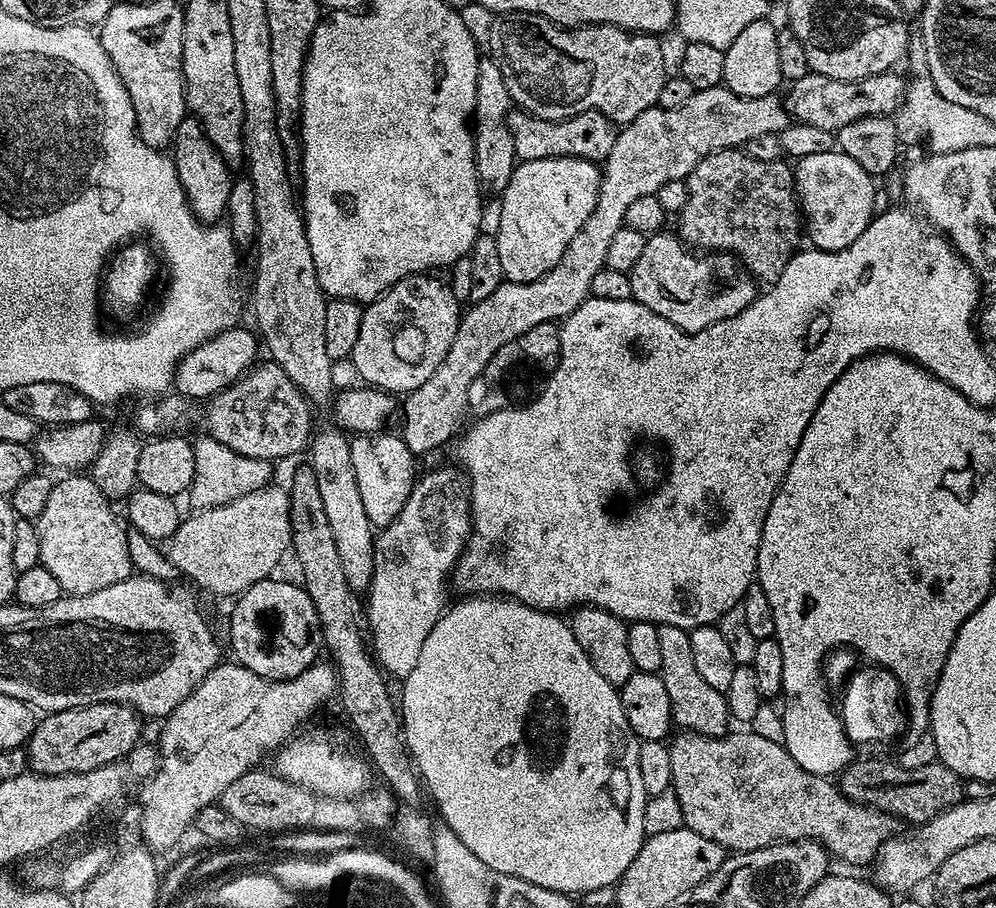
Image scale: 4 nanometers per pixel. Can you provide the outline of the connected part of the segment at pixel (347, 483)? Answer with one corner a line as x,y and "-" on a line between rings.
335,426
329,428
317,427
310,437
310,467
318,482
318,494
322,498
322,507
326,510
326,519
330,521
330,531
334,533
334,546
338,546
338,559
342,561
342,574
346,574
346,582
357,594
367,593
374,572
376,557
376,536
370,519
362,506
361,491
358,490
357,479
354,476
353,459
350,458
349,437

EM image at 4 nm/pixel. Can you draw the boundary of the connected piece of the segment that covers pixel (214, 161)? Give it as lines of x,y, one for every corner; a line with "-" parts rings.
186,118
178,126
176,136
170,145
172,164
178,170
178,182
182,182
182,190
192,207
192,213
201,224
209,226
217,223
225,215
232,189
233,173
210,138
204,133
200,121

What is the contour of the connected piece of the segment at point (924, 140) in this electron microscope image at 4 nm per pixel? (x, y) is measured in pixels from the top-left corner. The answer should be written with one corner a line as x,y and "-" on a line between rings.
916,46
911,49
907,64
912,71
913,81
909,81
904,91
904,99
894,113
896,133
901,145
905,149
924,148
920,150
934,156
973,148
973,141
968,140
969,110
966,106
958,106
958,102
950,102
947,98
942,98
942,94
938,94
923,47

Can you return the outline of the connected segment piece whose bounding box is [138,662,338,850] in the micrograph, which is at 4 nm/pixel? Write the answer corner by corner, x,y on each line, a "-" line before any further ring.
221,662
216,665
214,670
210,670
210,674
206,674
202,678
202,682
198,682
198,686
188,695
188,697
177,706
168,716
163,717
160,728
160,744
158,743
158,763
155,772
148,777
146,783
139,789
140,792
140,816
138,815
138,823
140,831
144,837
145,844
153,850
159,848
168,848
171,844
176,844
180,840
180,835
187,828
193,827
194,821
198,813
206,806
217,803
220,796
226,790
226,786
230,786
234,782
238,782
238,778
242,778
242,774
253,771
257,767
256,764
264,755
275,753
277,749
288,743
293,736
297,735
305,727
304,720
314,715
328,699
335,697
338,692
338,672
331,663
317,662
303,672
301,676
294,677
293,680
267,680
258,674
254,674
254,670
246,670
240,664
235,662

